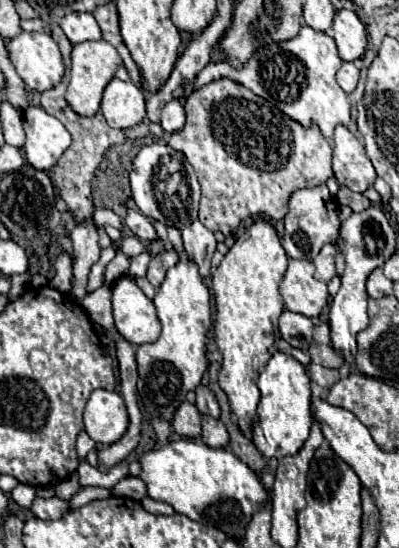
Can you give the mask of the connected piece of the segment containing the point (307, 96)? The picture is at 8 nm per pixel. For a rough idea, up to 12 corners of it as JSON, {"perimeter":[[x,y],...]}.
{"perimeter":[[305,24],[241,68],[209,62],[193,90],[227,78],[331,138],[349,98],[335,40]]}

